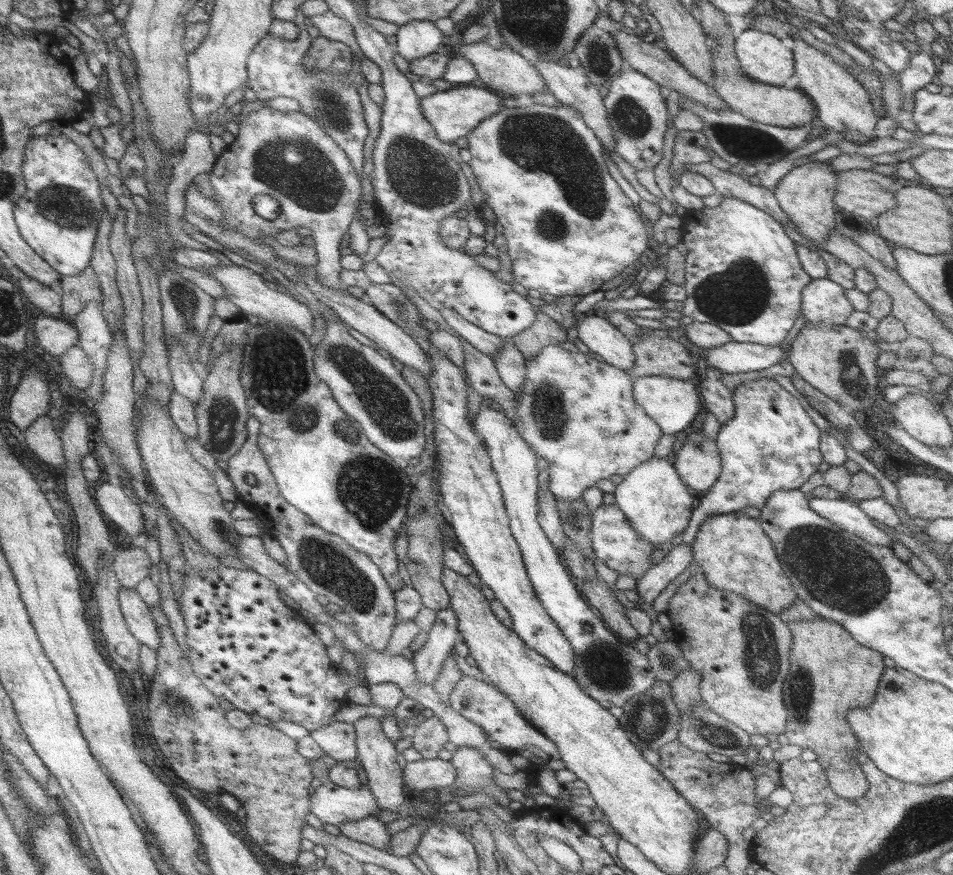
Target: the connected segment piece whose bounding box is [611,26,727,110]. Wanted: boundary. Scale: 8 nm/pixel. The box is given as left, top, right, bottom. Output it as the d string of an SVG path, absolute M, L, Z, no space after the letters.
M622 26L614 28L611 35L614 37L617 49L622 55L625 67L637 70L649 76L660 86L666 86L670 91L675 90L682 97L699 102L708 108L718 110L727 107L713 86L708 86L701 80L694 78L668 51L660 49L652 45L652 43L645 42L637 34L632 35L622 31Z

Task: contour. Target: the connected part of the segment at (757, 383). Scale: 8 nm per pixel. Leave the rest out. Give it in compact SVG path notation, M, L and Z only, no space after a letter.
M756 379L738 385L733 392L735 413L732 420L721 425L716 446L721 456L721 471L714 486L696 499L688 526L683 530L682 545L692 545L698 529L710 517L732 512L744 513L746 506L762 510L766 501L779 490L798 489L818 470L823 456L819 449L820 430L804 406L784 387L771 379Z

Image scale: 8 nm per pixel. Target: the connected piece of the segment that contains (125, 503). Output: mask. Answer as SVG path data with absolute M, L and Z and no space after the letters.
M103 480L95 485L94 500L98 508L103 512L104 517L110 517L110 520L124 530L130 536L142 536L145 534L145 520L143 519L143 512L141 506L133 502L132 499L126 494L124 488L112 485L111 483Z

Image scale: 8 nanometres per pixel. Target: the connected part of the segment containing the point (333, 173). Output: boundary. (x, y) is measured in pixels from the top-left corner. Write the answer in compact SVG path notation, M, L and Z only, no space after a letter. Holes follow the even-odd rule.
M263 106L262 109L243 116L238 122L236 139L227 144L224 152L217 158L209 182L215 190L216 205L224 213L224 225L237 230L243 236L265 242L264 236L276 236L283 230L296 230L310 233L314 239L314 250L318 262L314 268L319 272L320 285L340 293L346 292L346 286L340 281L342 272L341 255L345 251L347 230L354 218L354 212L361 199L361 182L356 169L352 167L346 153L335 144L326 133L310 120L301 110L282 113ZM258 194L266 194L276 198L280 205L280 214L274 220L264 220L256 216L252 208L252 200Z

